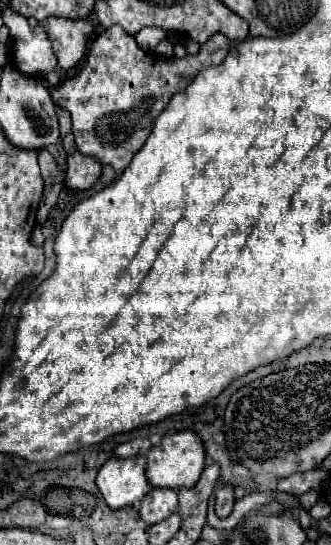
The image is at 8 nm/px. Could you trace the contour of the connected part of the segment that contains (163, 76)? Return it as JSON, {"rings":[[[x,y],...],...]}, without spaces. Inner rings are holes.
{"rings":[[[112,26],[92,40],[82,66],[62,84],[52,88],[52,100],[72,116],[72,132],[82,154],[100,158],[118,174],[130,164],[134,154],[146,142],[152,120],[166,108],[170,96],[184,90],[194,76],[206,66],[218,66],[230,50],[230,40],[224,34],[212,36],[196,56],[160,60],[156,54],[146,54],[122,26]]]}

